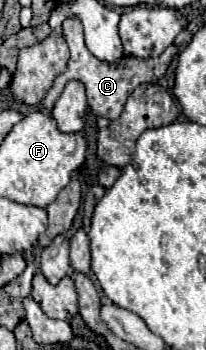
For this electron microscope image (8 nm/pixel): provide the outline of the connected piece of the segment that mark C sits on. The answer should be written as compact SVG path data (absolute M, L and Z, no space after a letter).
M67 19L63 23L63 35L67 39L67 45L71 49L71 59L69 59L69 65L67 65L67 71L63 75L59 75L53 83L53 87L49 89L47 95L43 99L43 108L47 113L51 113L55 101L59 99L59 95L63 93L65 85L69 81L79 81L85 85L85 93L87 93L87 103L89 103L89 109L97 115L97 117L107 117L107 119L117 119L123 111L123 105L129 97L129 93L141 85L141 83L153 83L157 79L161 79L169 67L169 63L173 61L173 57L177 57L177 51L179 47L177 45L169 45L169 49L163 51L163 55L159 57L151 57L151 59L141 59L141 57L123 57L121 61L115 61L115 63L105 63L105 61L99 61L97 57L93 57L89 53L89 49L85 47L85 41L83 41L83 31L81 31L81 23L77 23L77 19Z

